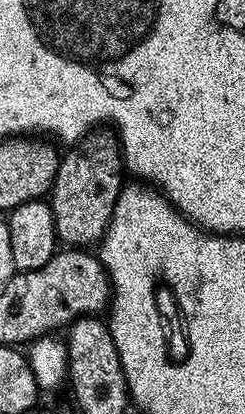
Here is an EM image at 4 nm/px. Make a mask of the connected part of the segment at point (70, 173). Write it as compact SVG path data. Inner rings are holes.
M94 128L88 130L78 141L75 141L67 153L61 155L54 183L48 194L48 203L56 223L59 241L66 246L94 246L101 241L103 234L110 224L114 213L114 204L123 187L121 163L121 145L117 135L108 128Z

